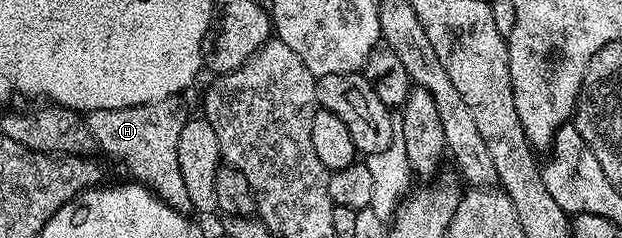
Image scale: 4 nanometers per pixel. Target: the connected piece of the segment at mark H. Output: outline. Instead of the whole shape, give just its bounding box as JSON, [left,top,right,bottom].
[85,96,194,215]

